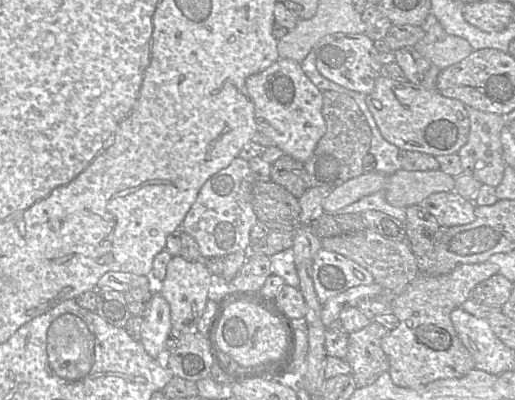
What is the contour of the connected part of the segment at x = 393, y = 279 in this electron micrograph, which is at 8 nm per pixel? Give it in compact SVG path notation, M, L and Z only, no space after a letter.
M365 228L362 231L321 239L322 248L336 252L358 263L367 269L374 278L374 283L383 287L383 295L376 298L365 298L358 302L357 307L371 321L378 315L390 311L392 300L419 275L417 257L407 241L393 241Z

